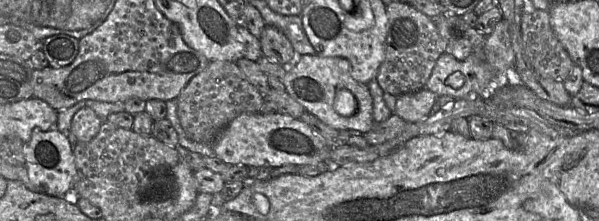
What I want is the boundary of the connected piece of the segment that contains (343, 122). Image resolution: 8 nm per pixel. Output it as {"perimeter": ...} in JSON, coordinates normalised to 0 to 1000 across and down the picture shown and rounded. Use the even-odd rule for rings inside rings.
{"perimeter":[[[529,244],[497,253],[486,303],[477,317],[474,385],[476,412],[504,475],[511,507],[528,525],[554,579],[608,606],[624,566],[623,452],[614,380],[604,380],[591,362],[586,339],[586,290],[576,262],[539,258]]]}

